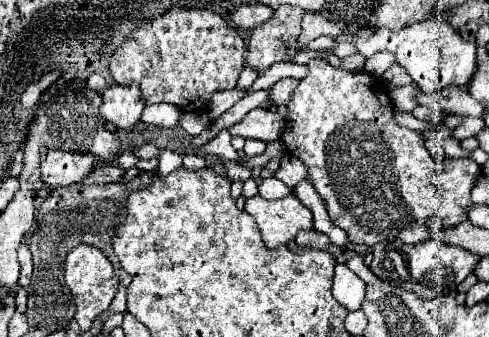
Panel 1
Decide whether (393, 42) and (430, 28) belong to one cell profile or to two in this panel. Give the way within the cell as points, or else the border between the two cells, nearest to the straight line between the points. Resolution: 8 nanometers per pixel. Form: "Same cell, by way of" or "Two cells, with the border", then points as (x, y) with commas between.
Same cell, by way of (412, 35)

